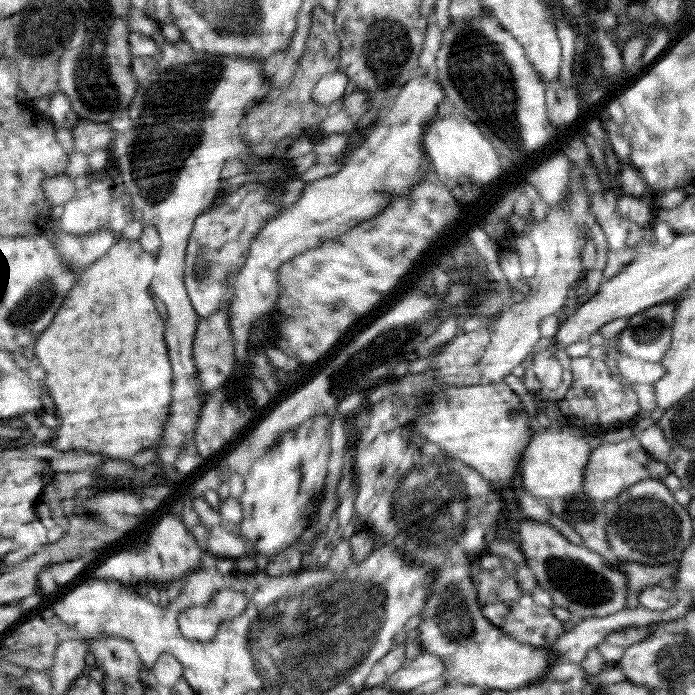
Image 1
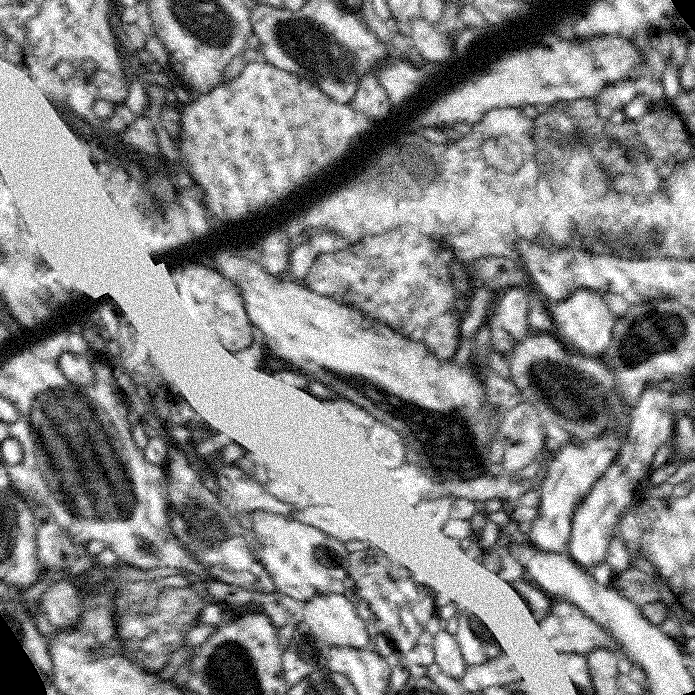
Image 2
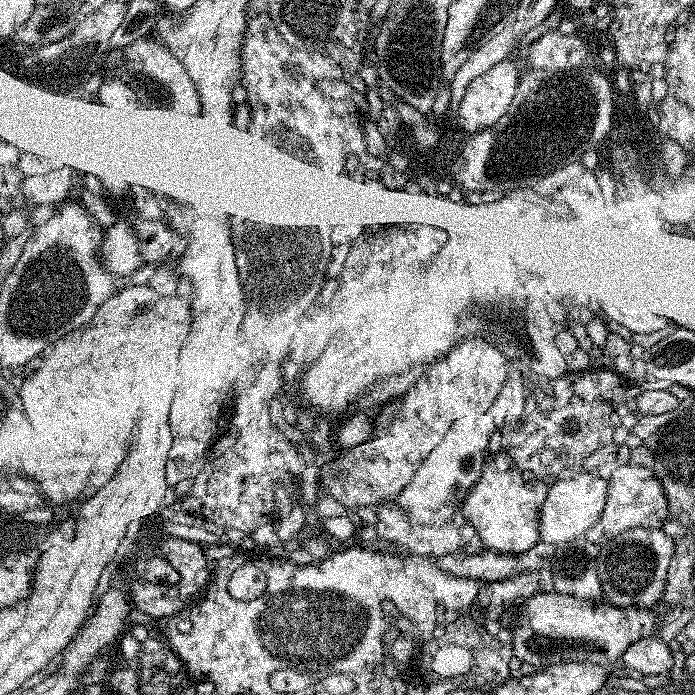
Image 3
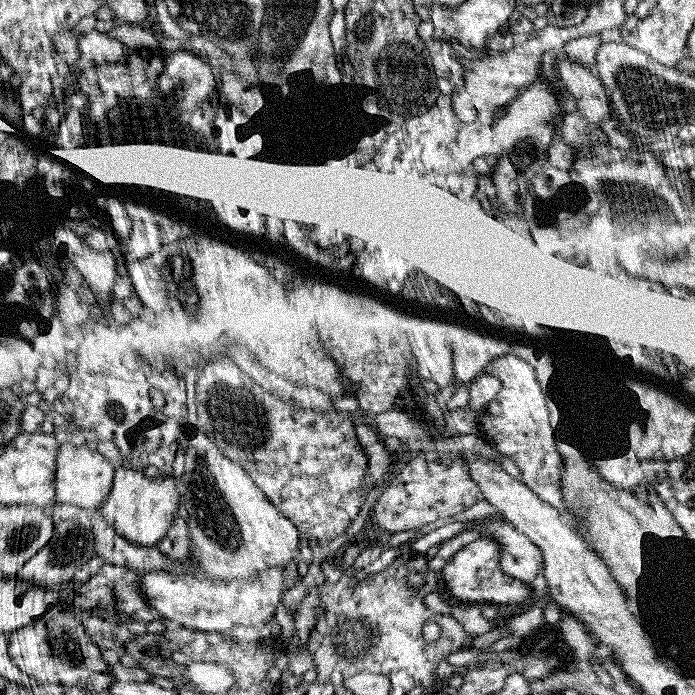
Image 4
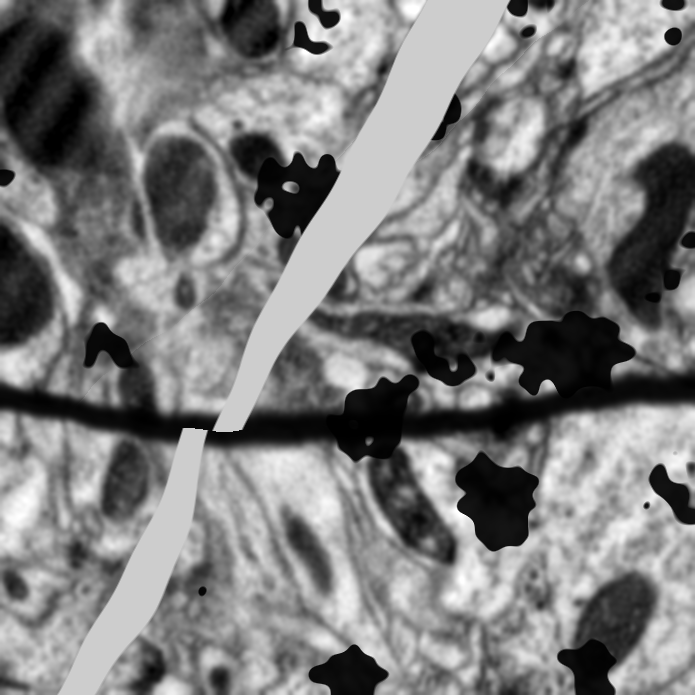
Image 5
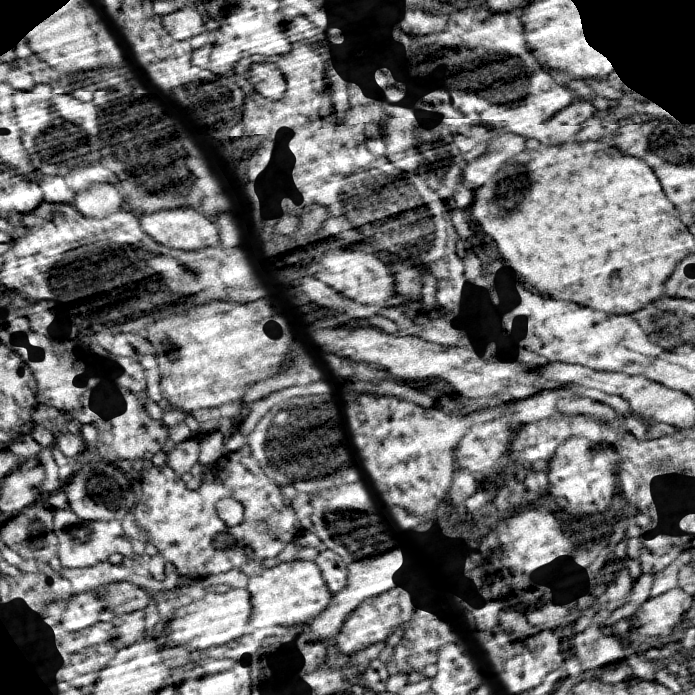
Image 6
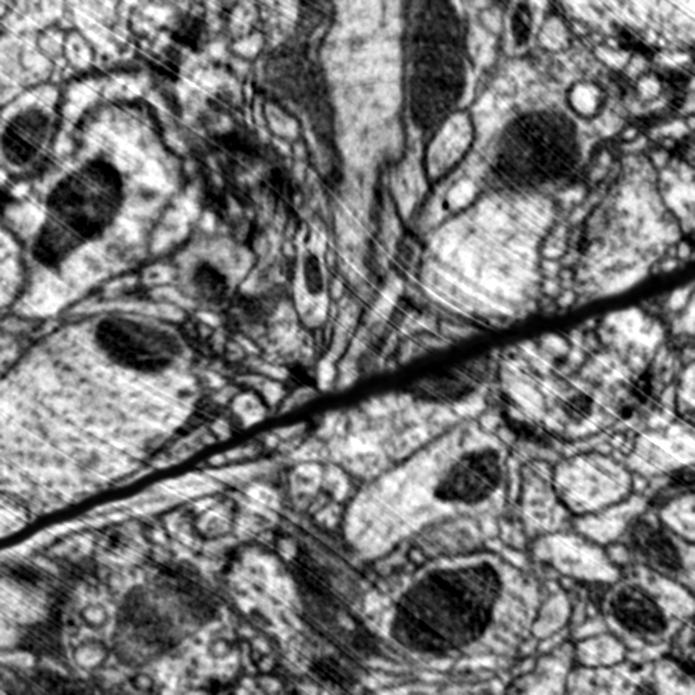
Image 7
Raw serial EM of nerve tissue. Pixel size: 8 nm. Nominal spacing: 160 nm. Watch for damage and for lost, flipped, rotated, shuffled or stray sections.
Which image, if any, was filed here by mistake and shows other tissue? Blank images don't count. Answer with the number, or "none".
5

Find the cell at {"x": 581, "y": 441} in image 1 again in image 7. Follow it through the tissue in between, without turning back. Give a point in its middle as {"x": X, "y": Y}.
{"x": 683, "y": 444}

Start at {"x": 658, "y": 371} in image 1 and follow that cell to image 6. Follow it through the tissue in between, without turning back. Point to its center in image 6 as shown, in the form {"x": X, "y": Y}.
{"x": 82, "y": 613}

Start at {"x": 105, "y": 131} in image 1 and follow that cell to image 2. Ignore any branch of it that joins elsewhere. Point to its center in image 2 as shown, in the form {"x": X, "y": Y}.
{"x": 428, "y": 43}

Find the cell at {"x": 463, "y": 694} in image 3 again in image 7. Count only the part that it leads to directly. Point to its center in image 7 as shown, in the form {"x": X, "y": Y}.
{"x": 603, "y": 650}

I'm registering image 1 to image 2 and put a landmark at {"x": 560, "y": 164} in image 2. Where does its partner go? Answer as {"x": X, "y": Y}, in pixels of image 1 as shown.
{"x": 294, "y": 129}

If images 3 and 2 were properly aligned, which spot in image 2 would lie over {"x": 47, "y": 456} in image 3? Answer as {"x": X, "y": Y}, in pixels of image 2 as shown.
{"x": 203, "y": 126}

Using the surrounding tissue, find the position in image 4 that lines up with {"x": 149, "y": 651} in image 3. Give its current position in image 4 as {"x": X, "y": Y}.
{"x": 538, "y": 640}

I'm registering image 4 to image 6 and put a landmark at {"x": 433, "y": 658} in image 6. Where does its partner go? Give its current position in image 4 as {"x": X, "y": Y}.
{"x": 188, "y": 676}

